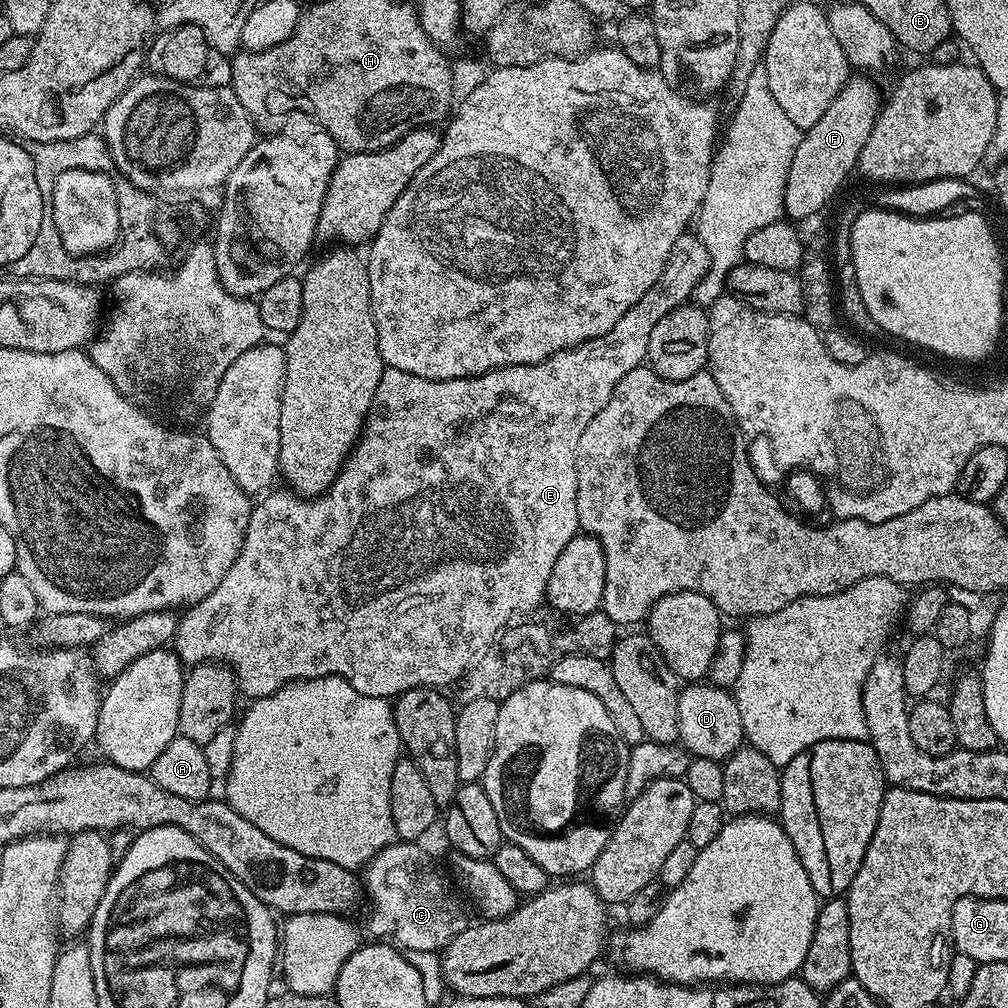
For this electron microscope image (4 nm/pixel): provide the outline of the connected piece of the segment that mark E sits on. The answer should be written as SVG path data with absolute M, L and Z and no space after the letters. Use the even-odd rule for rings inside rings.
M695 234L680 236L678 242L674 242L674 246L670 250L670 258L666 258L666 266L662 270L660 280L650 290L646 290L646 294L642 294L642 298L638 298L638 302L634 302L634 306L630 306L630 310L626 310L626 314L622 314L622 318L618 318L618 323L614 326L614 330L610 330L593 340L587 340L585 344L580 344L576 348L567 348L565 352L554 354L537 364L515 364L514 366L506 366L505 368L495 368L481 376L454 378L453 380L418 378L418 374L406 374L406 370L385 367L382 378L378 382L378 390L374 390L374 398L372 399L368 416L364 419L364 430L360 433L360 439L357 440L356 446L352 450L352 455L340 467L340 474L336 477L336 481L325 492L320 493L319 496L305 498L291 490L283 490L284 492L272 490L263 498L260 498L265 498L265 500L257 499L253 503L250 522L248 523L248 529L242 542L242 550L238 554L238 558L234 558L234 566L230 566L230 570L226 570L226 578L222 578L222 582L218 582L215 590L210 594L206 594L206 598L202 598L196 604L191 605L183 613L185 616L181 615L177 619L174 651L180 657L181 664L195 666L197 664L215 662L230 666L232 672L236 675L236 683L239 691L243 695L245 692L248 698L252 700L260 700L263 696L274 694L278 689L285 688L287 684L292 684L295 680L313 680L314 678L322 678L323 676L341 676L341 678L350 682L350 686L354 686L354 690L358 690L358 694L383 696L385 698L398 697L411 688L443 689L445 687L444 684L453 683L452 685L455 685L463 677L464 673L467 672L471 664L476 661L476 657L481 656L483 652L488 651L495 644L496 637L505 628L509 627L513 622L519 621L521 618L531 617L545 603L548 583L550 582L550 570L554 570L554 562L558 562L558 554L562 554L562 550L566 547L566 542L570 542L570 538L574 538L580 532L578 502L576 501L576 495L578 494L578 470L576 469L578 438L582 438L586 426L590 423L590 418L594 418L594 414L598 414L598 410L602 410L602 406L606 406L606 402L610 402L610 394L614 394L614 386L618 386L618 382L622 382L622 378L626 378L626 374L630 374L630 370L641 367L647 361L650 333L654 330L654 326L658 326L659 320L666 318L666 314L670 314L670 310L674 310L678 306L691 301L694 286L698 286L698 282L704 277L709 266L710 258L706 254L706 246L702 246L699 236ZM336 568L340 568L340 584L344 584L344 600L336 600Z

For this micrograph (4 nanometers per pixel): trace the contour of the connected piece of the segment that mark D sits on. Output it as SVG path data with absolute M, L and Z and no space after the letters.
M688 682L680 689L678 698L679 743L693 757L725 761L745 743L742 714L735 695L727 688L717 688L711 682Z

